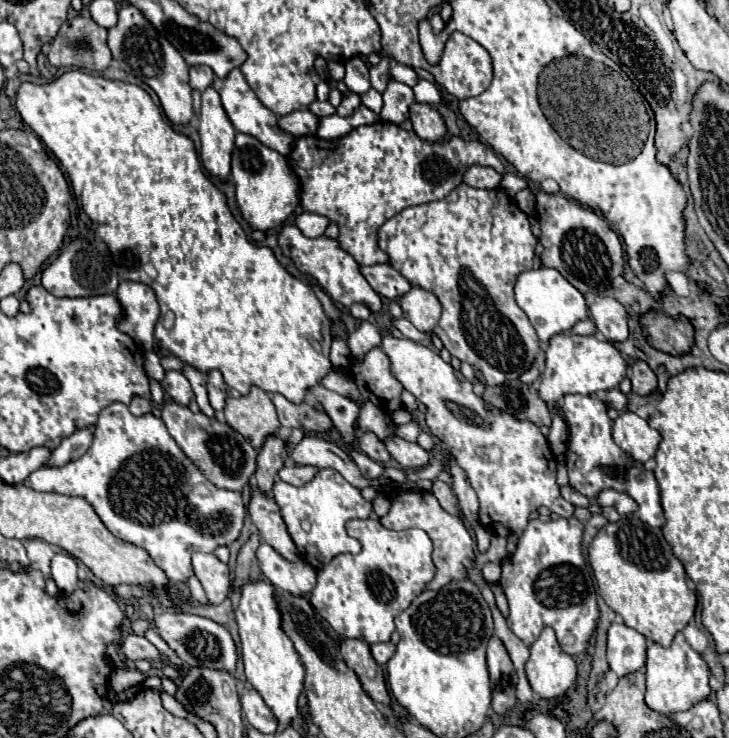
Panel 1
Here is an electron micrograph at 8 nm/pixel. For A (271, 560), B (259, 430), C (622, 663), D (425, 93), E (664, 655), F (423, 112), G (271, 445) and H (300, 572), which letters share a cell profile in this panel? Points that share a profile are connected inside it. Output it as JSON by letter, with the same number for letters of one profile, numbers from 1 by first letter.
{"A":1,"B":2,"C":3,"D":4,"E":5,"F":6,"G":7,"H":1}

